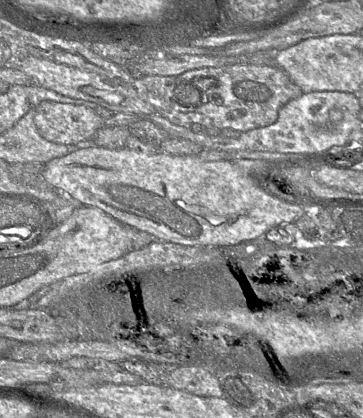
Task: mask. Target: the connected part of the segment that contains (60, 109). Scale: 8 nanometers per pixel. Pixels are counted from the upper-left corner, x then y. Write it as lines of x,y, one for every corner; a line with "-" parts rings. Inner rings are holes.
42,101
36,107
34,122
47,141
74,145
92,139
103,127
103,119
83,105

